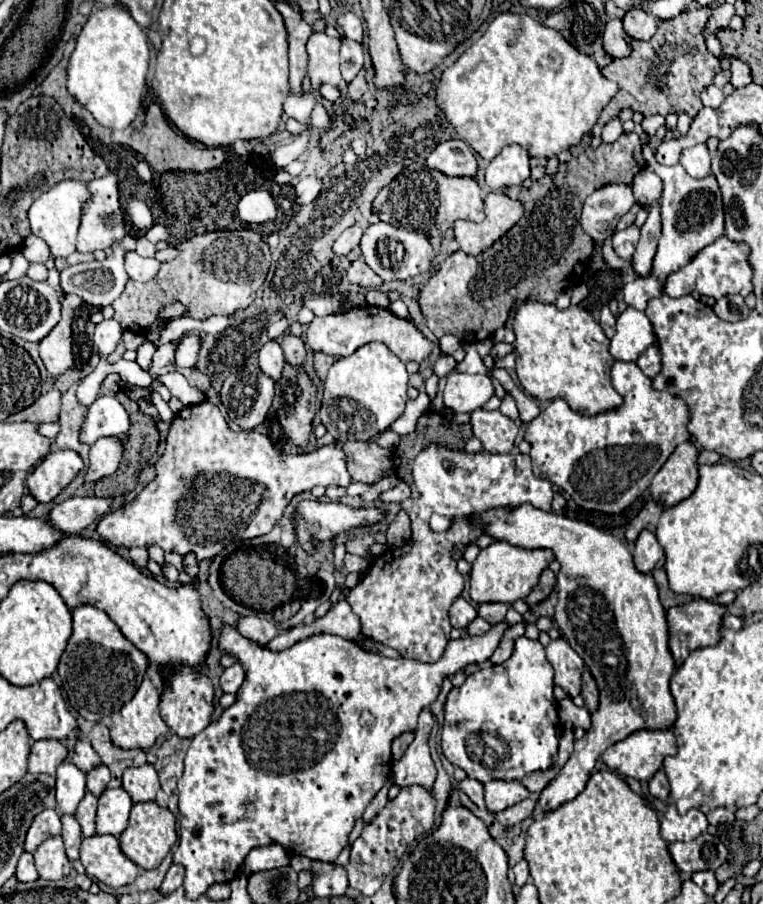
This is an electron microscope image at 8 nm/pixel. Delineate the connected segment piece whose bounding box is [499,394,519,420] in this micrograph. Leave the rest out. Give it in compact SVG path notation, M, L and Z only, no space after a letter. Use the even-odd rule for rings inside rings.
M507 394L505 398L503 398L503 404L501 404L501 408L499 408L505 416L509 416L511 420L517 420L519 418L519 410L517 410L517 406L515 406L515 400Z

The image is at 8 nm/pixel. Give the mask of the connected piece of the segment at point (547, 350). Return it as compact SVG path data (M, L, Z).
M527 300L515 308L513 332L513 348L519 354L515 372L525 392L533 398L563 398L575 412L589 416L617 408L623 402L615 388L611 388L609 370L615 360L609 354L609 340L587 310L579 306L559 310L555 304Z

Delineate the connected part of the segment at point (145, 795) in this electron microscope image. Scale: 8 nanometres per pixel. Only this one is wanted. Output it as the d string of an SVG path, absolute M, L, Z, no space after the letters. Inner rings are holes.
M143 764L139 768L127 768L123 772L123 788L137 804L137 802L153 802L161 786L155 768L151 764Z

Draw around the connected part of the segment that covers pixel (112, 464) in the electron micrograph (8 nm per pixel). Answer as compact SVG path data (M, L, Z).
M97 440L89 450L89 468L85 472L85 482L95 482L113 474L121 462L121 452L121 440Z

